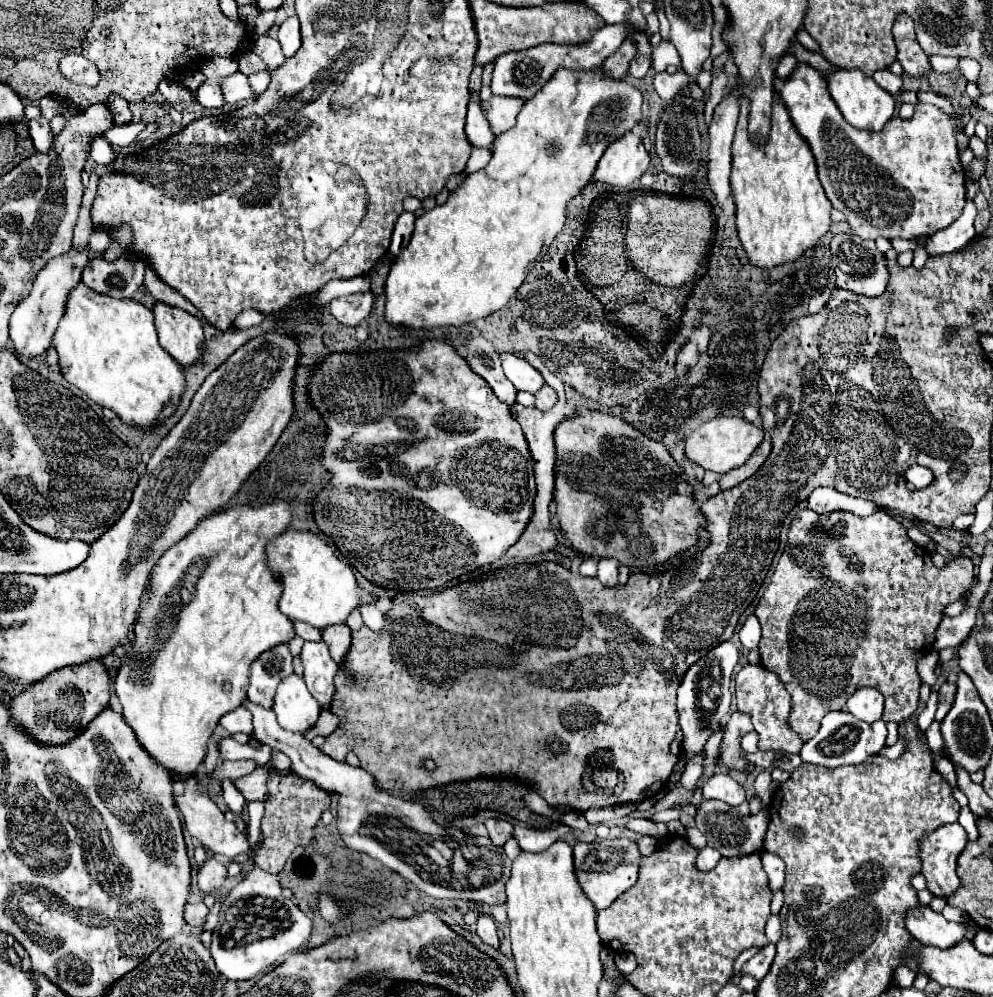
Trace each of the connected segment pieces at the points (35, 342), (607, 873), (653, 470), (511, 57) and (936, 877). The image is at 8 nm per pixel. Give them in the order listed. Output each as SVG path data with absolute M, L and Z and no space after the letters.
M71 246L69 252L65 252L63 256L53 258L37 274L31 294L23 302L19 302L19 306L15 308L15 312L11 314L11 320L9 320L9 338L13 340L15 352L19 356L33 358L33 356L43 354L51 346L51 338L53 338L53 334L57 330L59 318L63 316L65 298L67 298L71 286L79 284L83 266L89 262L89 256L91 256L89 246L83 246L83 250L77 250L75 246Z
M615 838L615 840L595 840L595 842L579 842L573 848L573 860L575 860L575 876L583 890L583 894L591 900L591 904L597 910L609 908L617 896L621 896L625 890L635 884L635 878L639 876L639 848L637 842L627 838Z
M575 412L567 416L557 428L555 428L555 488L553 488L553 502L557 504L555 518L559 522L559 530L565 534L569 544L585 554L595 558L617 558L621 564L627 564L633 570L653 570L659 562L667 562L671 556L677 556L691 546L697 544L697 532L703 530L703 516L699 514L699 504L693 498L693 488L685 482L685 476L675 466L675 460L667 452L667 448L655 440L649 440L645 434L635 430L631 424L627 424L623 418L601 414L601 412Z
M603 26L599 32L595 32L595 38L581 44L539 44L533 48L527 48L523 52L507 52L501 54L493 64L493 80L491 80L491 92L499 96L519 96L519 98L531 98L535 96L541 86L553 76L553 72L559 66L571 68L571 70L587 70L601 66L609 54L613 54L625 40L627 30L625 26Z
M947 824L919 840L921 874L927 880L927 890L935 896L949 896L959 886L955 874L959 852L967 844L967 832L961 824Z

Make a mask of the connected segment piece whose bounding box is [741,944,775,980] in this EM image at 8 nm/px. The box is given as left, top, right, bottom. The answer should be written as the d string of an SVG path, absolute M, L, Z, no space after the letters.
M767 944L755 958L751 958L749 962L743 964L741 974L751 974L757 980L761 980L769 972L773 958L775 958L775 944Z

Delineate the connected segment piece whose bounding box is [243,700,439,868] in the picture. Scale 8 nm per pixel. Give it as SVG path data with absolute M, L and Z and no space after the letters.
M249 700L243 702L243 706L251 712L253 716L253 738L285 752L291 762L293 762L293 772L301 774L307 780L313 780L319 788L335 792L339 796L339 810L337 810L337 828L341 832L341 838L345 842L345 846L349 846L351 850L357 852L365 852L371 858L379 860L383 866L391 868L391 860L381 860L381 852L387 852L391 856L391 846L393 846L393 838L397 832L397 826L405 826L405 828L417 828L419 832L429 832L429 828L439 828L437 824L433 824L431 814L419 804L419 802L407 802L403 798L395 798L389 796L385 792L381 792L375 784L375 780L371 778L371 774L367 774L361 768L353 768L345 762L337 762L333 758L329 758L327 754L323 754L319 748L315 748L309 740L303 738L303 734L297 732L289 732L283 730L277 720L275 720L275 712L271 708L263 708L259 704L253 704Z

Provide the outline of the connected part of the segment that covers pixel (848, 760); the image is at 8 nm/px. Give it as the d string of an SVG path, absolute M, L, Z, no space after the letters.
M843 710L829 712L821 722L819 732L809 742L803 744L799 756L803 762L827 766L827 768L837 768L843 764L861 764L865 758L877 754L879 748L883 748L885 738L887 738L887 728L883 720L869 724Z

